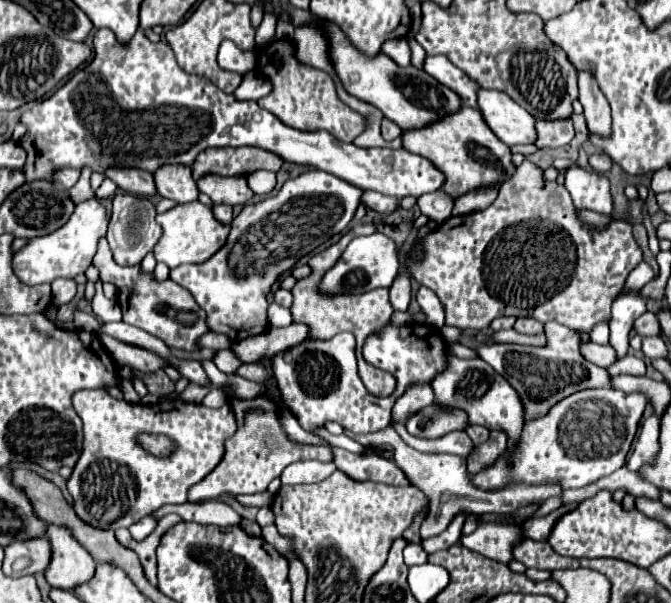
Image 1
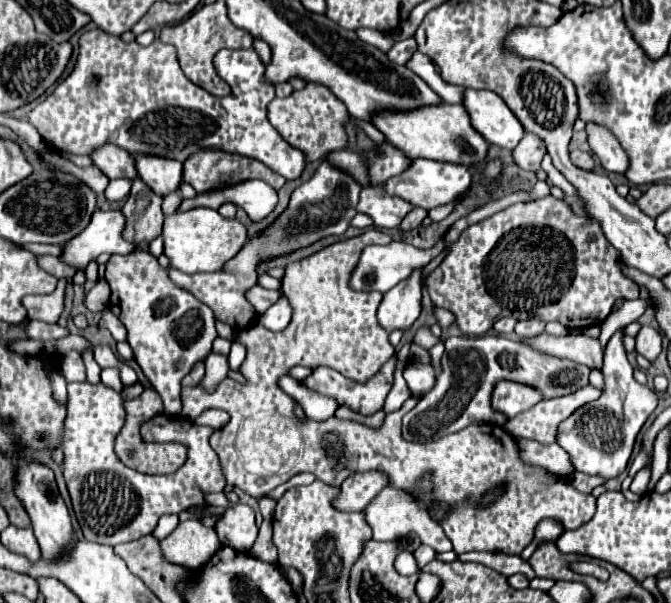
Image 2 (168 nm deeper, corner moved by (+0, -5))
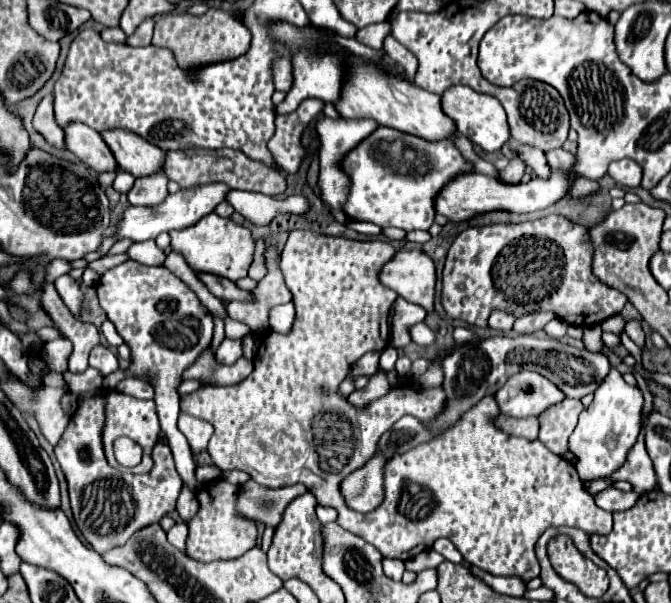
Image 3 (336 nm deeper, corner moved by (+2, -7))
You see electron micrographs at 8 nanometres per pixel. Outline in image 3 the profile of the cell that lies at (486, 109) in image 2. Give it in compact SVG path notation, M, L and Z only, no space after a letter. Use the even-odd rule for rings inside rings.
M452 86L442 94L442 108L456 122L458 132L464 134L470 142L482 146L486 152L498 152L510 140L504 108L490 94L480 94L468 86Z

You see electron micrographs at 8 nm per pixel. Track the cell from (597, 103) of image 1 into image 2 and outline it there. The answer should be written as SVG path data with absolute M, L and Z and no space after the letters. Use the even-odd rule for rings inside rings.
M586 124L588 132L588 142L592 152L600 158L604 170L614 172L614 174L624 174L630 166L628 154L622 150L618 140L606 132L606 128L596 126L596 124Z

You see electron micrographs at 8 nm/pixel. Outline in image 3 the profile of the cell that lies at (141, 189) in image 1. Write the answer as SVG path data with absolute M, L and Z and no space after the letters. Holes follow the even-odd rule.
M74 122L64 128L66 132L66 148L74 152L84 164L88 164L96 172L112 172L118 170L114 154L108 144L100 138L100 134L80 122Z

